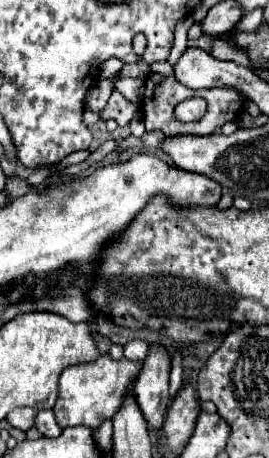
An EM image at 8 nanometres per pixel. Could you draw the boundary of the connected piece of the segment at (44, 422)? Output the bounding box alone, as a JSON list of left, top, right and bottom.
[35,410,61,436]

